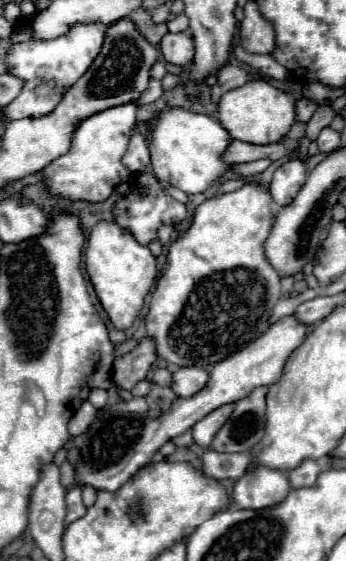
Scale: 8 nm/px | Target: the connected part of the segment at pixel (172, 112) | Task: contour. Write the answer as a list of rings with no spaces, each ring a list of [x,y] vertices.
[[[170,108],[156,114],[158,124],[152,130],[152,170],[160,182],[168,182],[186,194],[200,194],[208,190],[216,180],[220,180],[230,164],[222,160],[222,154],[232,142],[232,136],[222,128],[222,124],[206,114],[194,114],[182,108]]]

